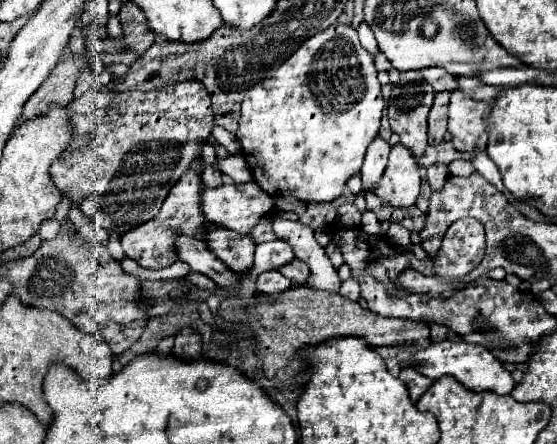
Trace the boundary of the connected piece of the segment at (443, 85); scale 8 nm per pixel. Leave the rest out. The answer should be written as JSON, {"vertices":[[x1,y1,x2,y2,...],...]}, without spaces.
{"vertices":[[447,73,447,77,443,77,443,79,439,79,439,81,431,81,431,85,433,85,435,91,455,91,455,89,457,89,455,77,449,75,449,73]]}

